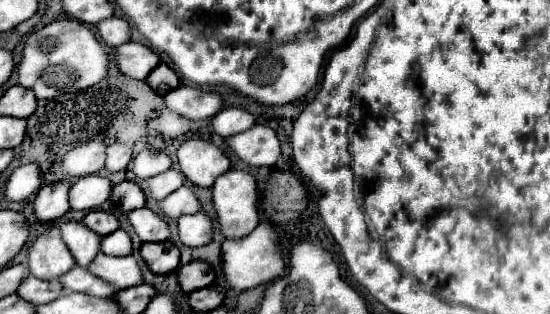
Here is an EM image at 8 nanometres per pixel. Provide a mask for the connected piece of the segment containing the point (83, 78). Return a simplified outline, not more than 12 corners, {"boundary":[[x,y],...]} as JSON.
{"boundary":[[78,20],[26,38],[20,86],[38,98],[86,90],[110,56]]}

